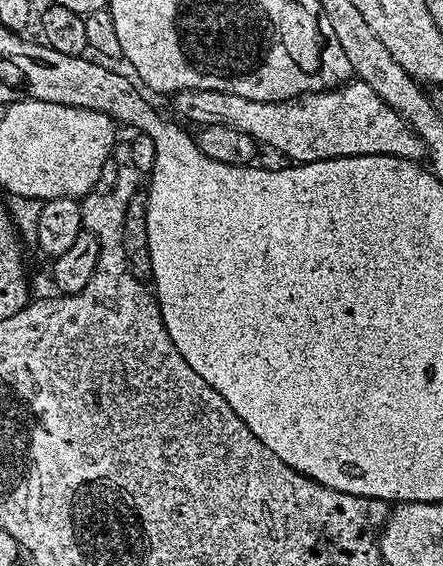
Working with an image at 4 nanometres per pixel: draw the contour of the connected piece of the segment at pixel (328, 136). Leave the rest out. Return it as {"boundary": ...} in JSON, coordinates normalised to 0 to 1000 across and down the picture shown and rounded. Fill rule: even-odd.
{"boundary":[[[786,143],[743,161],[704,161],[698,168],[677,168],[666,175],[646,175],[639,182],[562,178],[562,171],[535,171],[535,164],[515,161],[400,161],[393,163],[395,196],[431,217],[449,217],[451,226],[472,221],[517,221],[517,228],[537,228],[562,235],[578,254],[614,260],[641,274],[641,283],[668,288],[704,288],[761,277],[806,277],[808,274],[885,274],[907,281],[953,283],[959,261],[953,249],[928,233],[926,224],[847,164],[833,150],[808,143]]]}

